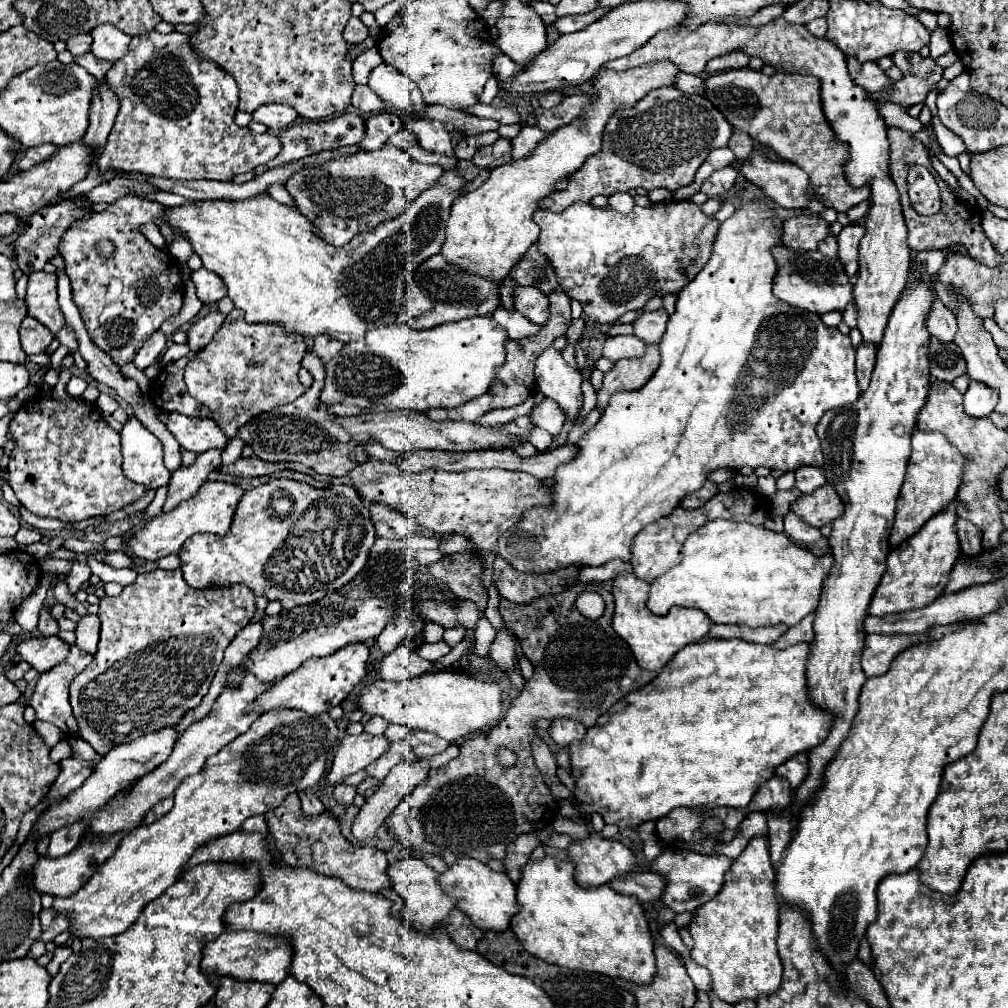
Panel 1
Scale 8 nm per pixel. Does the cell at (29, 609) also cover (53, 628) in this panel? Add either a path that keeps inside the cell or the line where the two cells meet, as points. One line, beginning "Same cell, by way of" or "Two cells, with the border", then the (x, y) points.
Two cells, with the border (37, 632), (39, 615), (40, 612), (44, 609)

